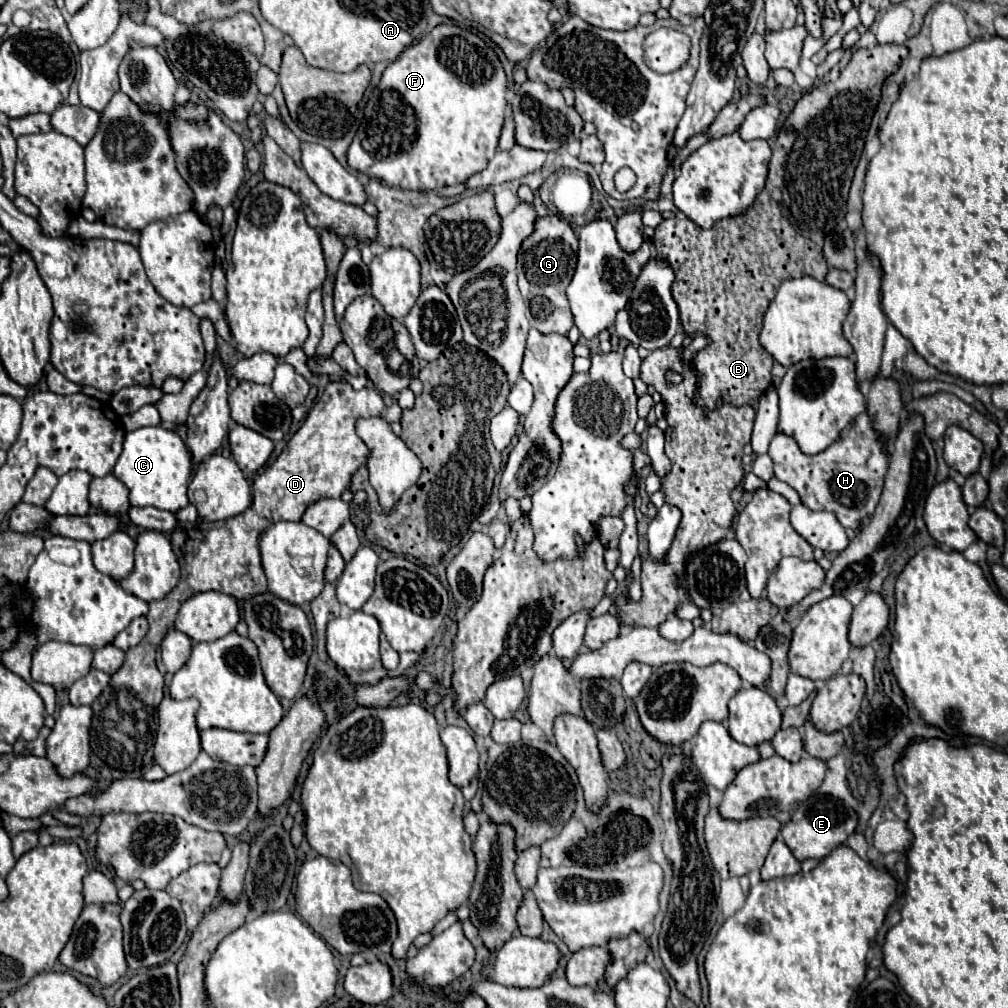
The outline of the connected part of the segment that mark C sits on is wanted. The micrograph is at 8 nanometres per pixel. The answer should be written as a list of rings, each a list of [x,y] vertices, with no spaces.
[[[156,425],[126,433],[124,451],[114,467],[114,475],[130,489],[130,503],[134,507],[156,507],[174,513],[188,505],[186,489],[192,469],[192,453],[184,439],[176,431]]]

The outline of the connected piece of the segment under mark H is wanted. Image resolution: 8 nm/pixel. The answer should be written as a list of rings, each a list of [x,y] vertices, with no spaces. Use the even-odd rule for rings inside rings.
[[[860,413],[852,425],[840,435],[838,441],[834,441],[826,451],[818,453],[818,455],[806,455],[802,451],[798,451],[798,443],[784,433],[778,433],[768,447],[768,455],[774,461],[774,475],[780,481],[786,481],[788,485],[792,485],[798,493],[802,503],[808,509],[816,509],[816,511],[836,511],[840,523],[848,529],[860,529],[860,525],[872,517],[880,493],[882,493],[882,483],[884,483],[884,475],[888,469],[888,455],[890,455],[890,441],[882,441],[880,435],[874,431],[872,421],[868,417],[868,413]]]

